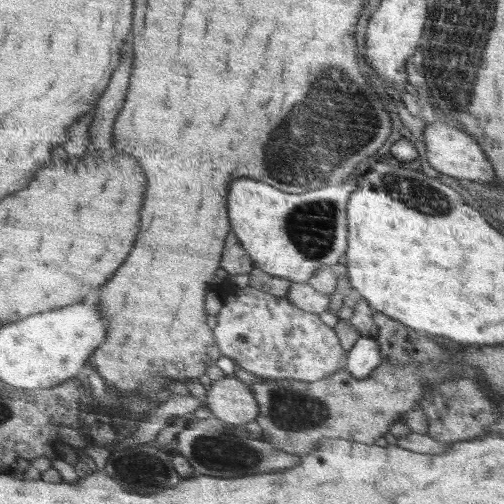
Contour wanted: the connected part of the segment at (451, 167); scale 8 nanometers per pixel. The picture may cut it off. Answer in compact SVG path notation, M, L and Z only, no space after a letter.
M437 121L428 123L423 129L422 136L424 136L428 164L439 173L464 181L490 182L496 179L496 174L492 170L493 163L486 160L484 152L480 150L481 146L478 146L476 140L462 128Z

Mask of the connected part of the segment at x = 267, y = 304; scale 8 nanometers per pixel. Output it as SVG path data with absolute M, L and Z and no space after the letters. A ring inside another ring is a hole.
M250 286L237 288L234 296L230 295L225 300L222 312L218 315L219 326L215 329L215 335L223 354L233 359L244 370L252 372L257 377L263 377L264 380L294 378L294 380L314 382L345 368L348 352L341 345L334 329L320 322L318 313L306 312L305 309L298 308L285 296L277 297Z

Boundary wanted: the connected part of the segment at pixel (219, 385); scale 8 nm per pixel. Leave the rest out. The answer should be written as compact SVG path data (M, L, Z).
M234 375L213 382L207 404L213 416L233 425L245 425L259 415L259 406L250 385Z

